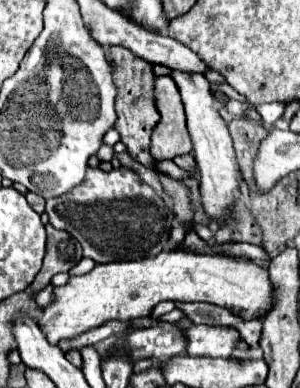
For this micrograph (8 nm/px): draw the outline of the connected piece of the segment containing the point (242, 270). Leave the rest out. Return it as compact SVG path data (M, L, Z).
M184 250L160 252L152 258L132 262L96 264L88 274L70 276L68 284L54 288L54 300L42 308L38 326L42 334L58 346L60 340L70 340L110 320L132 320L148 316L162 300L178 302L210 302L228 308L242 318L256 318L268 310L272 298L272 284L268 270L240 258L208 256Z

